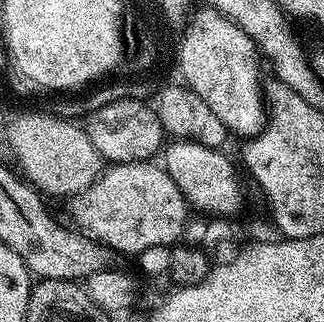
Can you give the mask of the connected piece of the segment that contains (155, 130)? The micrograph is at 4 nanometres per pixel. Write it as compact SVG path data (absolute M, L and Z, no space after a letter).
M119 98L117 102L107 103L88 114L83 128L95 151L99 151L106 162L115 165L153 161L156 153L158 156L162 152L167 141L167 134L159 123L156 108L145 99Z

